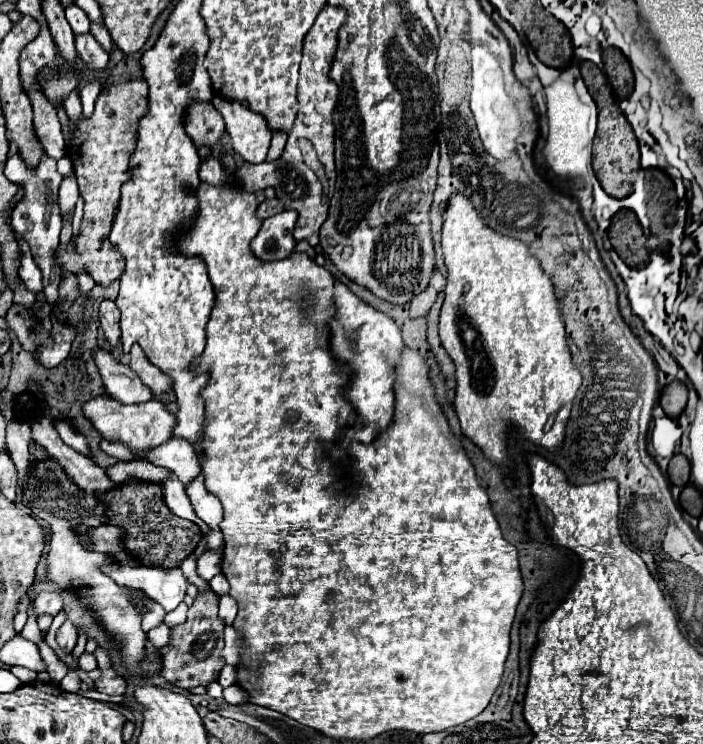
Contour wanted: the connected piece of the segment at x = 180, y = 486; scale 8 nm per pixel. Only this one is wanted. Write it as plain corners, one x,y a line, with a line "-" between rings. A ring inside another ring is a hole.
170,475
170,479
162,485
162,491
164,491
166,505
170,507
170,511
172,511
174,515
184,517
184,519
190,521
190,523
202,523
202,521
196,517
190,501
188,501
188,497
186,497
184,483
180,483
176,475

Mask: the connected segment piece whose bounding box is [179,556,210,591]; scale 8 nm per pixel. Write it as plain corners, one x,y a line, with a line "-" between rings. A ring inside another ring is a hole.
189,556
184,559
180,564
180,569
184,573
185,577
194,584
199,591
210,588
208,582
201,579
197,574
197,560
198,558

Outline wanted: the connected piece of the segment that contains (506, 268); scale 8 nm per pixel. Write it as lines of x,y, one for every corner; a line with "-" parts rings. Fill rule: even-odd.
460,193
452,195
444,215
442,251
448,269
448,285
440,311
440,339
456,365
458,385
454,409
460,419
462,433
472,439
486,457
498,461
502,467
510,463
504,447
504,431
510,423
514,423
532,443
550,451
558,449
564,439
572,401
582,385
582,375
570,359
564,321
560,317
552,281
544,275
538,259
528,253
528,247
522,241
500,235
484,225
474,205
-
460,321
468,321
468,325
476,331
476,339
472,343
464,341
458,327

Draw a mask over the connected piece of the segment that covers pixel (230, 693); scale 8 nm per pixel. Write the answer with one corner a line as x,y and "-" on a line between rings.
238,684
225,688
223,698
232,705
249,702
248,694

